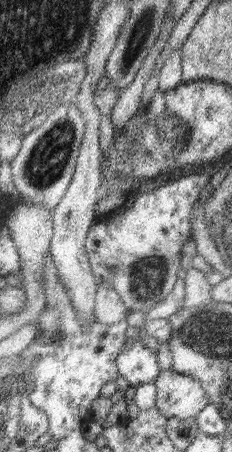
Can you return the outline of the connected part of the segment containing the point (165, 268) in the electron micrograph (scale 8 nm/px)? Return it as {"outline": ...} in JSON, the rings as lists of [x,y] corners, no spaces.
{"outline":[[[212,174],[184,176],[137,196],[128,210],[98,219],[92,225],[85,247],[98,285],[112,284],[132,314],[150,312],[177,285],[176,272],[181,268],[182,248],[193,233],[192,206],[210,178]]]}

